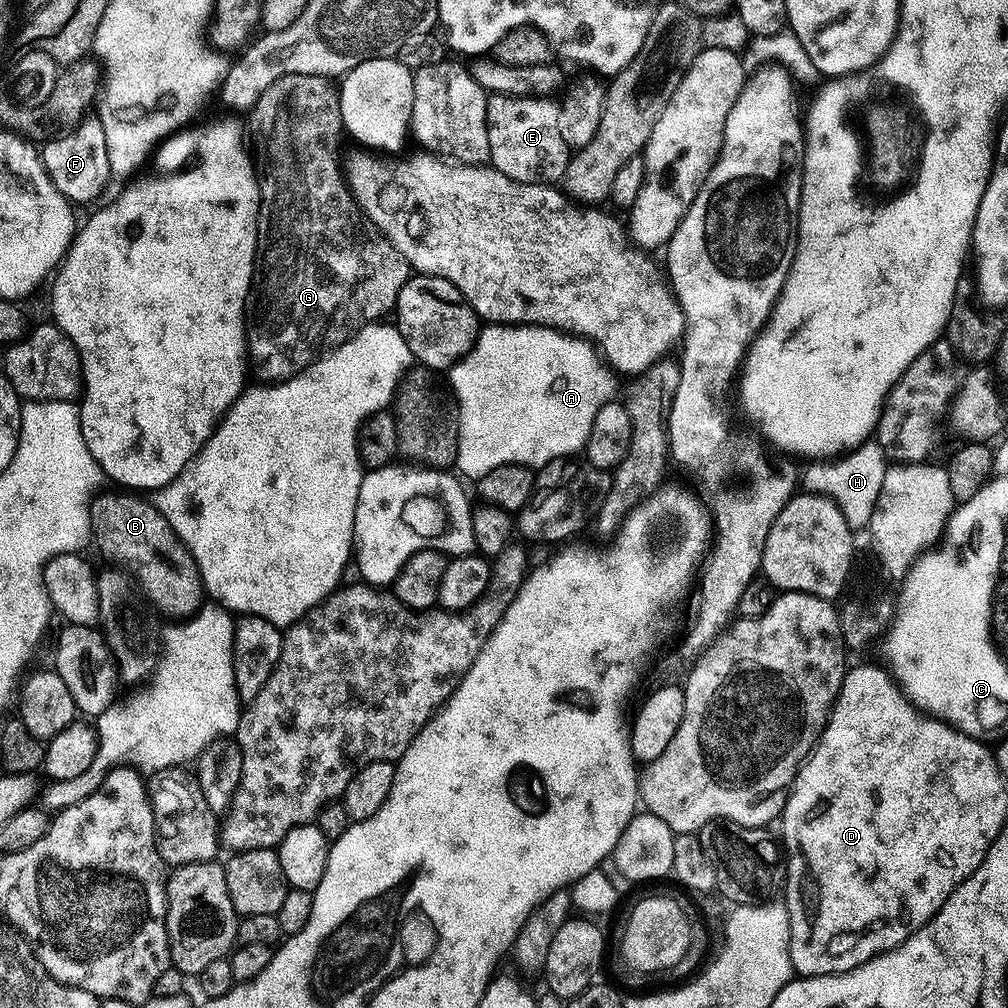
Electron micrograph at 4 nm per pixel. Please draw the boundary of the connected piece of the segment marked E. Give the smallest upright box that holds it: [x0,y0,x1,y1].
[486,96,570,184]

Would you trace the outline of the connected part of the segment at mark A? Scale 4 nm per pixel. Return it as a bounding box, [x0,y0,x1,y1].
[446,324,617,482]

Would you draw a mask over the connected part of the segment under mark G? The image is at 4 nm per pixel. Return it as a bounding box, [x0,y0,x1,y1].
[246,74,410,382]

